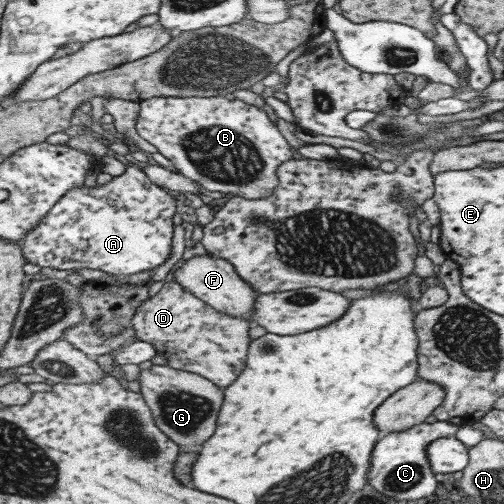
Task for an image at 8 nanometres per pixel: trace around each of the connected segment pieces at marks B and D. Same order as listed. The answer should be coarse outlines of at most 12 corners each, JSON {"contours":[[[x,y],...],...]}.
{"contours":[[[153,96],[135,131],[205,190],[267,198],[293,159],[239,99]],[[174,280],[145,298],[135,337],[221,390],[250,326]]]}

